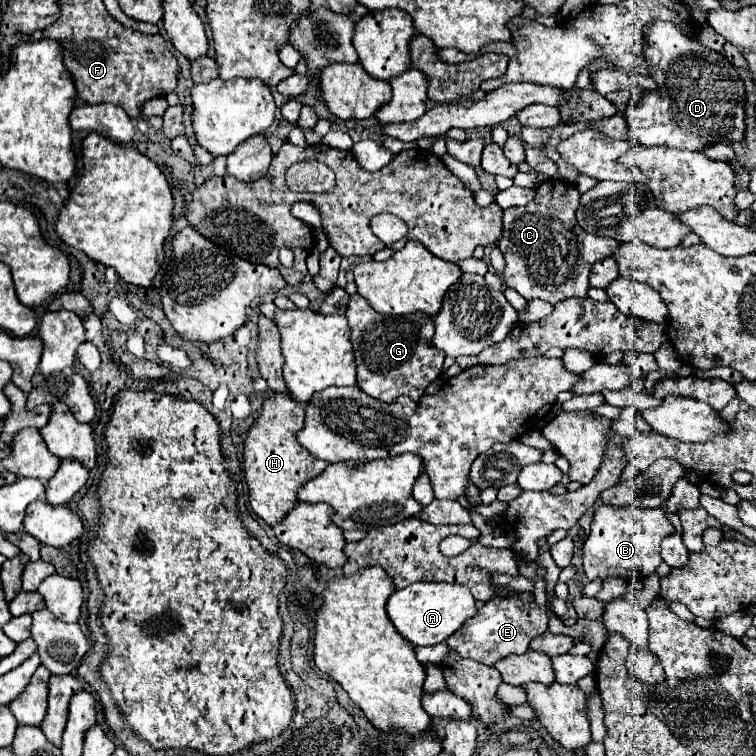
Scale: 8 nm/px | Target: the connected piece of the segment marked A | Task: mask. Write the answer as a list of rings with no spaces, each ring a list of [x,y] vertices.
[[[416,582],[402,590],[396,590],[388,604],[386,612],[392,620],[394,628],[414,646],[434,646],[452,636],[468,618],[476,614],[476,600],[472,594],[460,584],[432,584],[432,582]]]

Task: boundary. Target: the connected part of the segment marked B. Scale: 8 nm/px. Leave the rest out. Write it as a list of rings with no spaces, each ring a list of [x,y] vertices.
[[[600,504],[594,510],[590,534],[584,542],[584,574],[588,580],[594,578],[648,578],[662,564],[660,542],[674,532],[674,526],[660,508],[640,506],[608,506]]]

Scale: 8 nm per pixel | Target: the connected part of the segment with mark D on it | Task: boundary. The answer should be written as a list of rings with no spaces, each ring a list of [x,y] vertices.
[[[654,22],[654,32],[646,32],[644,40],[644,58],[648,64],[648,74],[658,84],[658,88],[646,90],[628,106],[626,120],[630,126],[629,140],[646,148],[670,146],[692,152],[700,152],[704,146],[714,142],[742,142],[746,132],[746,92],[744,82],[740,80],[740,74],[732,66],[732,62],[720,52],[702,46],[698,40],[680,34],[680,30],[672,26],[672,22]]]

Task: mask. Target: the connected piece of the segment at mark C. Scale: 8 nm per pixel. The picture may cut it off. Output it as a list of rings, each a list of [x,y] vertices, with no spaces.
[[[556,178],[544,180],[534,198],[520,208],[504,210],[504,232],[498,248],[504,254],[506,268],[502,272],[504,284],[520,292],[526,300],[540,298],[558,304],[570,296],[584,298],[588,292],[588,276],[592,264],[608,258],[620,246],[612,238],[598,238],[584,232],[576,222],[576,208],[580,192],[576,186]]]

